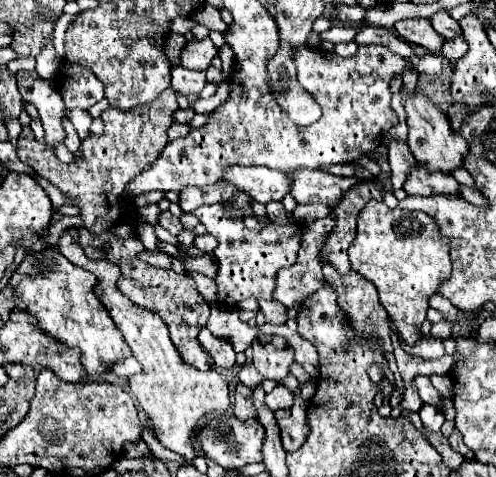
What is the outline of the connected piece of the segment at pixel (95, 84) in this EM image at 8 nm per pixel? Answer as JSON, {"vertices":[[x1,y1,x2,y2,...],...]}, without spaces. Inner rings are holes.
{"vertices":[[66,59,56,71,54,83,68,109,78,107,78,109,88,111,92,105,104,99,102,81,88,67,70,63]]}

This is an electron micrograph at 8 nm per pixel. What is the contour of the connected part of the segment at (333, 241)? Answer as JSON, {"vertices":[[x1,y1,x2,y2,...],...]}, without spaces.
{"vertices":[[364,181,342,195,338,207,332,209,332,213,336,213,336,227,334,227,334,233,330,235,330,239,326,241,324,249,320,251,320,261,330,259,330,263,340,273,348,273,348,269,350,269,348,247,352,245,352,241,356,237,358,213,360,213,360,209,364,209,364,205,370,199,382,199,380,191,382,191,382,185,378,181]]}

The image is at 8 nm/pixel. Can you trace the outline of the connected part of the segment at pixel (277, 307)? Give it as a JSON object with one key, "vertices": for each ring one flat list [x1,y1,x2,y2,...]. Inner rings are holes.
{"vertices":[[274,299,260,301,260,311,266,315,266,321,272,325,284,325,288,321,288,313,286,313,288,309]]}

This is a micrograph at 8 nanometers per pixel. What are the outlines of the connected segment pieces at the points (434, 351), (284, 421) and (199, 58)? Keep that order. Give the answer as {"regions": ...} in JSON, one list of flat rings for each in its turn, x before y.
{"regions":[[[426,321,426,327,424,327,424,337,412,347,412,345,406,345,402,343,404,349,408,349,408,355,414,355,414,357,422,357,422,359,438,359,444,355,444,341,442,339,436,339,430,335,430,327,432,323]],[[298,395,294,397,294,405,284,411,276,411,276,421,280,425,280,439,286,453,292,453,302,447,308,435,308,403]],[[210,39,190,41,188,47,182,51,182,67,206,71,210,67,210,61,216,55,218,55,218,49,216,49,216,45]]]}

